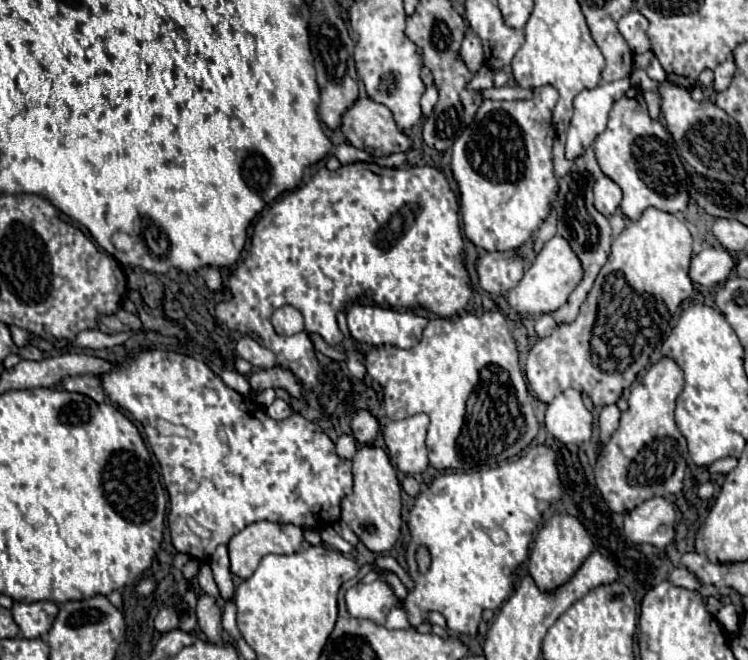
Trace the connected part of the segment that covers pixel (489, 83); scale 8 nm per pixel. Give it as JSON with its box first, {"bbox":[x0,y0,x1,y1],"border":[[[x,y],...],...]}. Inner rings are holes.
{"bbox":[468,65,494,89],"border":[[[482,65],[476,73],[476,77],[468,83],[468,87],[472,87],[472,89],[490,89],[490,87],[494,87],[494,71],[488,69],[486,65]]]}

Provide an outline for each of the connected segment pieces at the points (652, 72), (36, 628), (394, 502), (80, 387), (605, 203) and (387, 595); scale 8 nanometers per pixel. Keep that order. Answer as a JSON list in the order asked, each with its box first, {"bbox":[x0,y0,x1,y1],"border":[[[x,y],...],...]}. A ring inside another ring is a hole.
[{"bbox":[646,57,664,81],"border":[[[652,57],[650,65],[646,67],[646,73],[648,73],[648,77],[654,79],[654,81],[664,81],[664,69],[662,69],[662,65],[660,65],[660,61],[658,61],[656,57]]]},{"bbox":[12,601,58,639],"border":[[[52,601],[14,603],[12,615],[26,639],[42,639],[48,635],[50,625],[58,615],[58,607]]]},{"bbox":[342,445,402,553],"border":[[[366,445],[358,449],[352,459],[352,473],[354,491],[342,501],[342,521],[372,553],[388,553],[396,545],[402,529],[402,497],[396,469],[392,467],[384,449]]]},{"bbox":[62,375,104,403],"border":[[[80,375],[80,377],[68,377],[62,381],[62,387],[66,391],[74,391],[74,393],[82,393],[92,397],[94,401],[102,403],[104,401],[104,389],[102,389],[102,379],[98,377],[90,377],[90,375]]]},{"bbox":[594,175,622,217],"border":[[[606,175],[600,177],[594,185],[594,207],[604,217],[610,217],[610,215],[618,213],[620,201],[622,201],[622,189],[612,179],[608,179]]]},{"bbox":[346,581,398,623],"border":[[[384,581],[374,583],[356,583],[346,591],[346,605],[352,617],[372,619],[384,623],[390,607],[398,605],[392,593],[392,587]]]}]

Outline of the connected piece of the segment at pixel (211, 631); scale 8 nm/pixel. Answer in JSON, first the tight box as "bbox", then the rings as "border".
{"bbox":[196,593,222,643],"border":[[[206,593],[200,595],[198,605],[196,605],[196,617],[208,641],[220,643],[222,641],[222,617],[220,617],[220,607],[216,603],[216,597],[206,595]]]}

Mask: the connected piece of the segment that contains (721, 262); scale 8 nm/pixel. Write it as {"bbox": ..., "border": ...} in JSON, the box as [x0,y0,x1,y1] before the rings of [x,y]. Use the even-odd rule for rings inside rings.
{"bbox":[690,247,732,285],"border":[[[710,247],[692,257],[690,279],[700,285],[718,285],[728,279],[732,269],[732,255],[722,247]]]}

